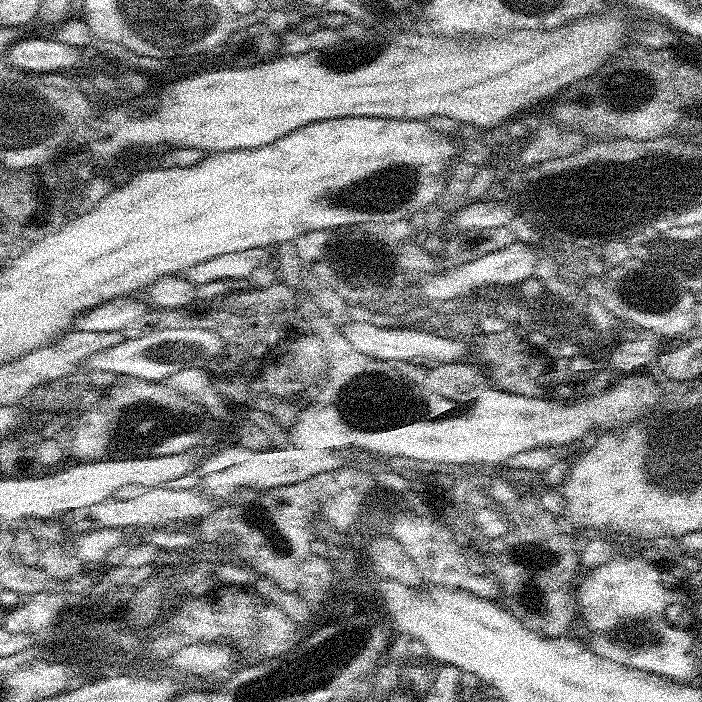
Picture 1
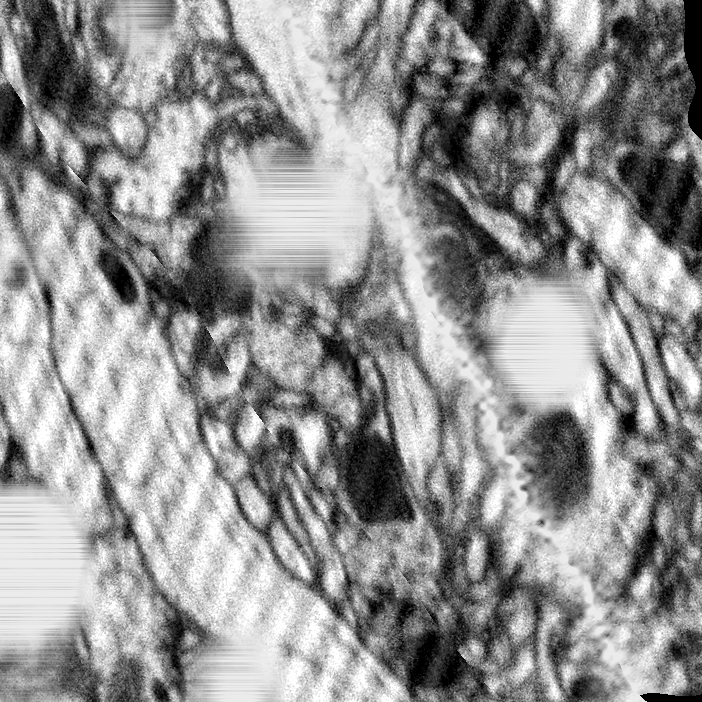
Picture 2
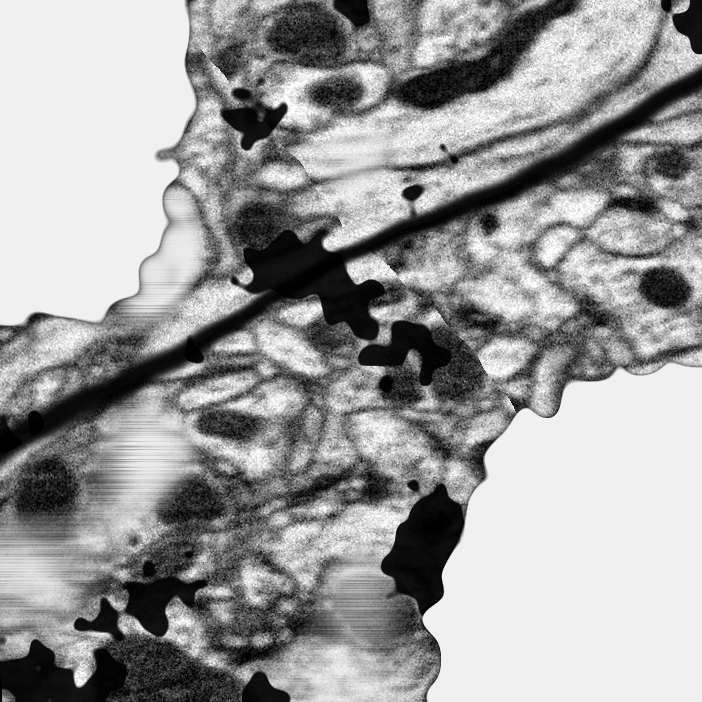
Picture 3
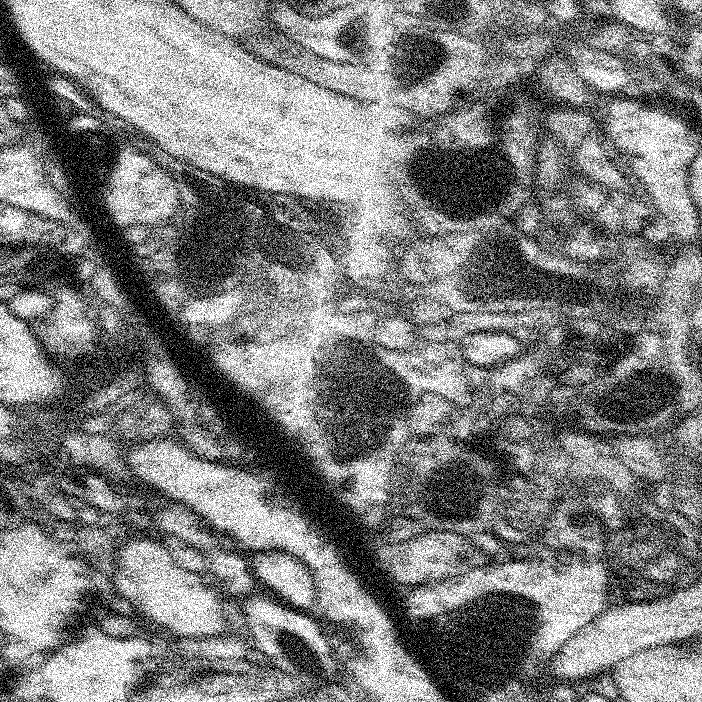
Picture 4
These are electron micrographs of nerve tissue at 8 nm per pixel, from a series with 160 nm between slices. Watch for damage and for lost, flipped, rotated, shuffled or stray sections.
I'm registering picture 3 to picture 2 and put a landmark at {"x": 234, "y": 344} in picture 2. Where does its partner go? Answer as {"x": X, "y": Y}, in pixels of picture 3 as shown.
{"x": 346, "y": 377}

